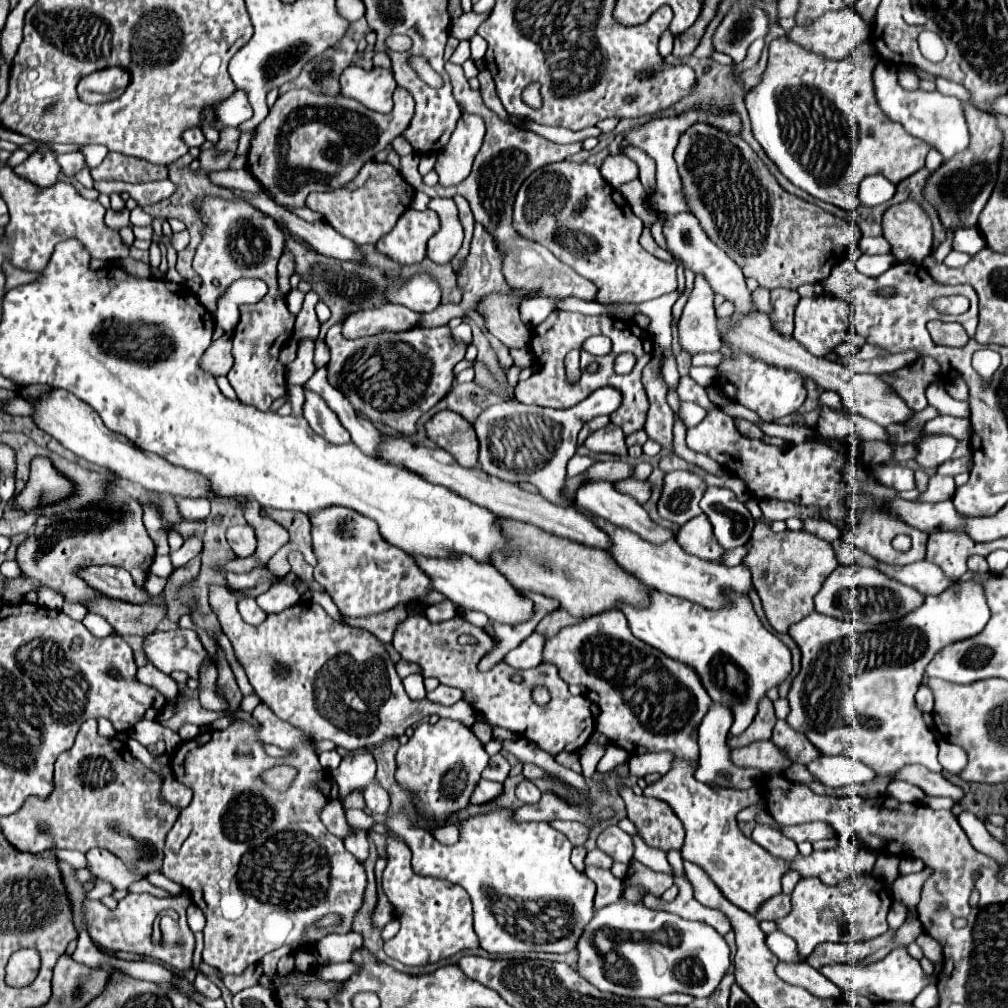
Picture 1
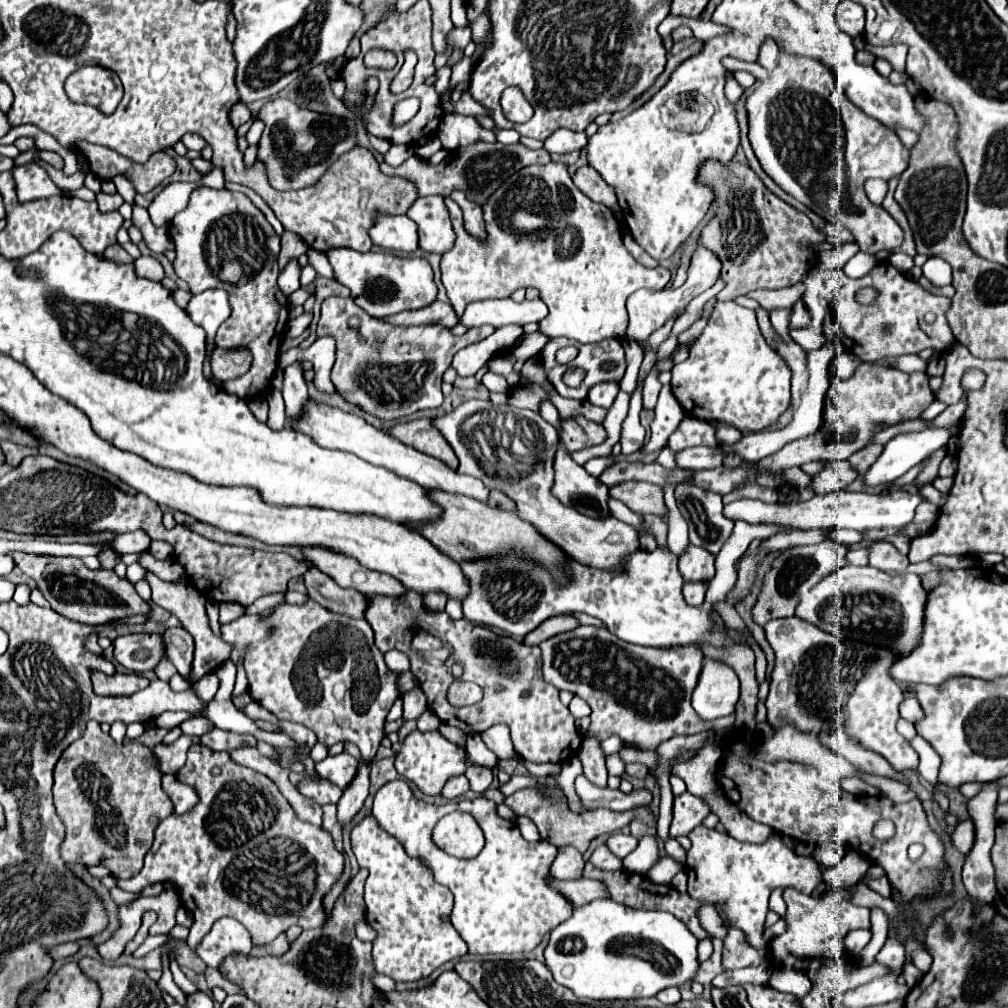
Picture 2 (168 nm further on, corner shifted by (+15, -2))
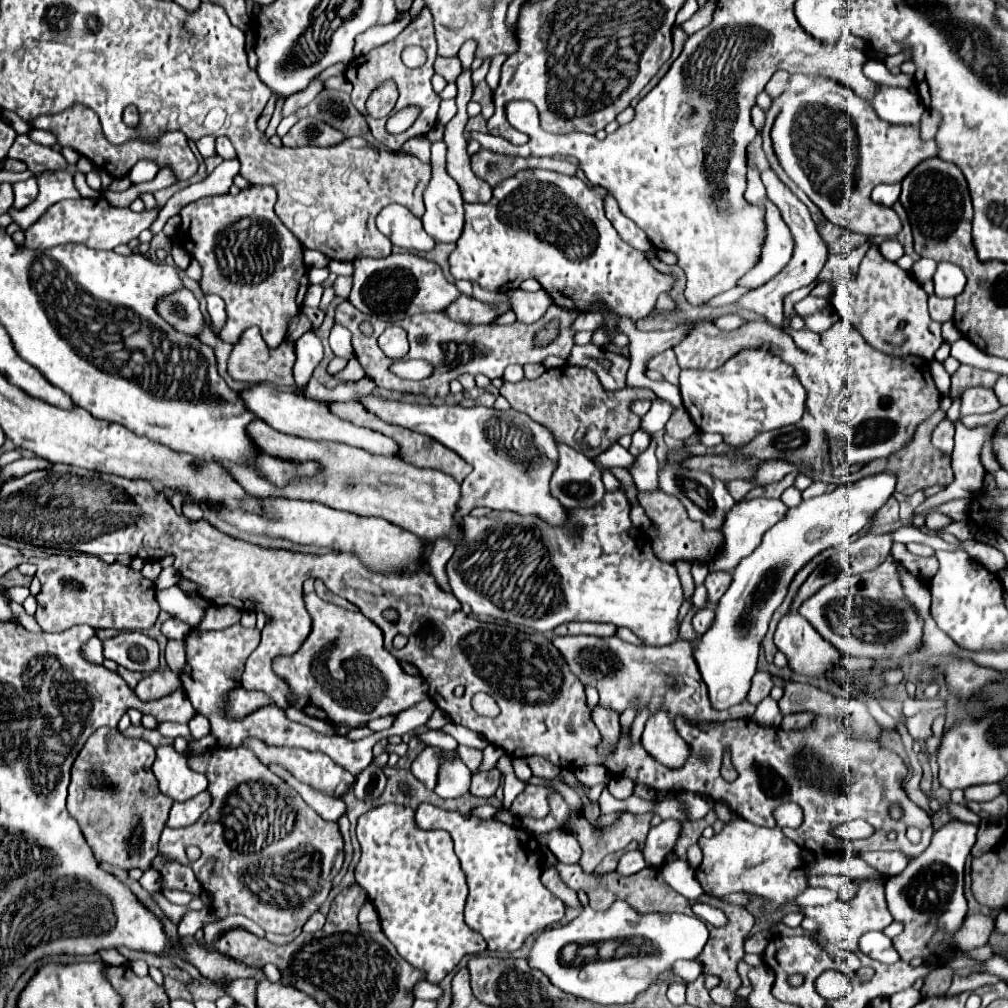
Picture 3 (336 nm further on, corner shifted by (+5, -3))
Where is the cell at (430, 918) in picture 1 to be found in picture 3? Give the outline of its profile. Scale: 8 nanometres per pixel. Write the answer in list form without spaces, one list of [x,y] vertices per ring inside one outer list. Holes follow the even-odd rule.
[[[381,805],[359,817],[357,839],[361,845],[361,859],[355,867],[357,883],[367,891],[369,901],[379,913],[379,923],[397,953],[411,963],[411,967],[425,973],[425,981],[439,983],[451,973],[465,955],[479,955],[485,951],[483,937],[469,929],[463,921],[463,907],[467,897],[465,873],[459,867],[454,843],[447,831],[423,831],[413,823],[413,809],[403,805]]]

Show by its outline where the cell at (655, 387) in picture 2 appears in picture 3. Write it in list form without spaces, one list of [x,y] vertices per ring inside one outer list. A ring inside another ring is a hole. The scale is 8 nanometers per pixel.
[[[657,397],[651,403],[651,409],[647,411],[647,415],[641,419],[641,429],[645,429],[647,433],[655,433],[655,431],[663,429],[667,419],[671,417],[671,413],[673,413],[673,405],[669,401]]]

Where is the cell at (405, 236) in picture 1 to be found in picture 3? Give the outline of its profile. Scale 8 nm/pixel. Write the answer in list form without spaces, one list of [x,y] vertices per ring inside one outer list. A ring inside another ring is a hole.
[[[387,205],[377,215],[377,229],[391,239],[393,245],[407,251],[429,251],[435,241],[425,233],[421,219],[411,215],[403,205]]]

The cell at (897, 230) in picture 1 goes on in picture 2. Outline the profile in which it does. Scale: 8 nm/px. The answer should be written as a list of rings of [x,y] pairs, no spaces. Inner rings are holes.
[[[781,54],[777,68],[769,74],[769,80],[757,82],[753,94],[747,98],[747,112],[753,152],[777,186],[827,222],[837,222],[851,230],[861,252],[877,254],[879,250],[893,250],[901,246],[903,230],[899,224],[881,206],[869,204],[869,200],[863,198],[863,176],[901,174],[909,164],[909,150],[893,130],[875,118],[869,118],[845,98],[845,92],[837,88],[827,66],[813,62],[813,58],[789,58],[787,54]]]

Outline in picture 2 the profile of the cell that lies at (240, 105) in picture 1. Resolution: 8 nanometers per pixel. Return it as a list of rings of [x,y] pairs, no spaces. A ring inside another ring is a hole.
[[[239,102],[237,106],[233,106],[233,110],[231,110],[231,122],[233,122],[235,128],[239,128],[241,124],[245,124],[249,118],[251,118],[251,110],[243,102]]]

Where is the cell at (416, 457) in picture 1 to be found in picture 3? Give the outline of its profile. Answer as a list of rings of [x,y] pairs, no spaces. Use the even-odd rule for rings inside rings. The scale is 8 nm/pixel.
[[[257,385],[251,391],[241,393],[245,405],[249,411],[253,411],[253,415],[257,419],[263,419],[265,423],[269,423],[273,429],[295,435],[295,437],[303,437],[303,439],[311,439],[311,441],[335,441],[335,443],[347,443],[351,447],[359,447],[365,449],[373,455],[383,455],[383,457],[399,457],[401,459],[401,447],[387,435],[367,429],[367,427],[357,427],[345,419],[339,419],[335,415],[331,415],[329,403],[327,401],[317,401],[317,399],[309,399],[309,397],[301,397],[301,395],[293,395],[293,393],[279,393],[271,387],[265,385]]]

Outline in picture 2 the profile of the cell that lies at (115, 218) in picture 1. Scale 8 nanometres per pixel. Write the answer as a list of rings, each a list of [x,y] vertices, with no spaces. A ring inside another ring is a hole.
[[[99,192],[97,194],[97,204],[99,204],[99,208],[101,210],[105,210],[105,212],[109,212],[109,210],[117,210],[121,204],[123,204],[125,200],[121,198],[121,194],[105,194],[105,192]]]

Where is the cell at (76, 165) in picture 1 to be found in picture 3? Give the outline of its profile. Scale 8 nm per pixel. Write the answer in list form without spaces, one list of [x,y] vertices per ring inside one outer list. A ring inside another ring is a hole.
[[[27,135],[15,137],[15,143],[8,152],[8,158],[23,161],[29,167],[29,171],[33,171],[35,175],[43,173],[43,171],[67,169],[67,165],[69,165],[67,159],[59,151],[55,151],[51,147],[37,145]]]

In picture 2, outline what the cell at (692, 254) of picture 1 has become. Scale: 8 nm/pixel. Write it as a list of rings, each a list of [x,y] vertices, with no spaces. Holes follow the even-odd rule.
[[[717,302],[713,314],[709,316],[709,326],[701,334],[701,338],[691,346],[689,358],[671,368],[671,390],[677,402],[681,404],[685,416],[699,418],[705,422],[725,422],[737,428],[741,434],[759,432],[775,424],[777,418],[789,408],[789,388],[791,370],[785,366],[785,362],[781,362],[781,356],[775,350],[771,350],[771,346],[765,342],[757,326],[755,312],[735,302]]]

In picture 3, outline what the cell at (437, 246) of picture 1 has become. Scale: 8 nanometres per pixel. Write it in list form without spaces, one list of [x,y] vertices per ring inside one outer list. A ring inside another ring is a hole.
[[[435,141],[431,145],[431,183],[425,189],[425,215],[421,217],[425,231],[437,241],[437,243],[457,243],[457,239],[463,233],[463,199],[461,199],[461,191],[459,185],[455,183],[455,179],[451,179],[451,175],[447,175],[445,169],[445,155],[447,155],[447,147],[445,141]]]

